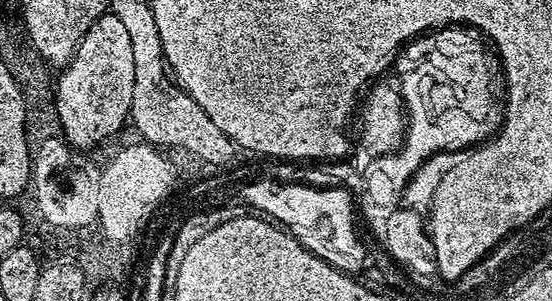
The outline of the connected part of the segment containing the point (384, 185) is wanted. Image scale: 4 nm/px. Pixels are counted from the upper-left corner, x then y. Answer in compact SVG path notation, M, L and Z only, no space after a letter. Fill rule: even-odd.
M444 27L434 34L435 42L431 45L431 50L427 53L427 58L420 63L416 69L411 69L403 77L403 85L401 84L401 92L403 96L403 106L406 109L406 133L403 137L403 144L393 153L385 154L372 162L369 167L361 173L363 179L363 213L367 216L370 226L379 225L384 218L391 217L393 211L397 211L403 204L403 192L411 189L411 180L415 177L427 160L436 157L438 153L457 153L460 149L470 149L498 134L503 127L503 119L507 111L507 79L503 71L503 63L499 59L498 53L485 40L482 33L478 29L470 27Z

